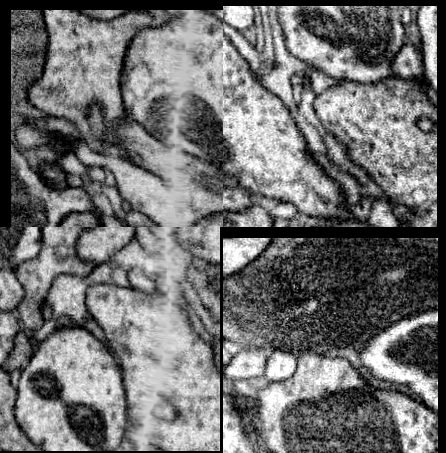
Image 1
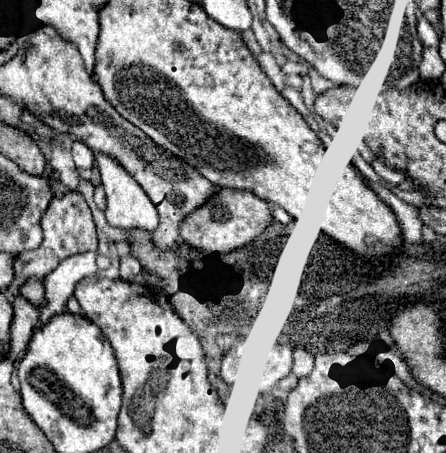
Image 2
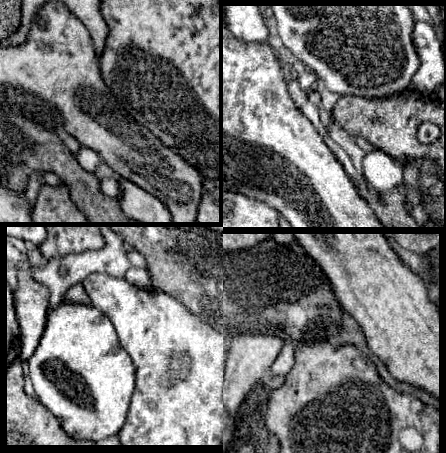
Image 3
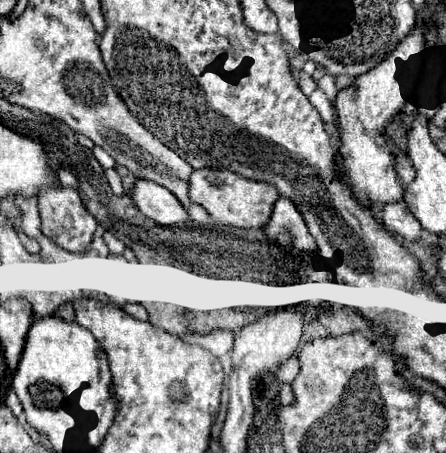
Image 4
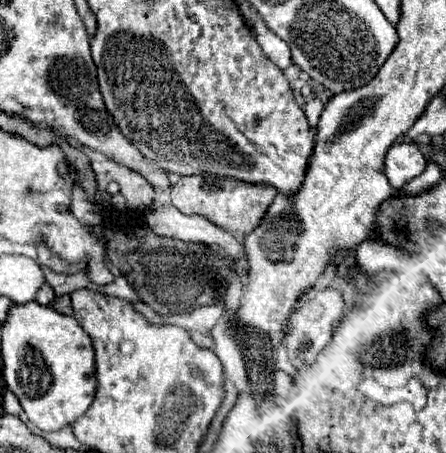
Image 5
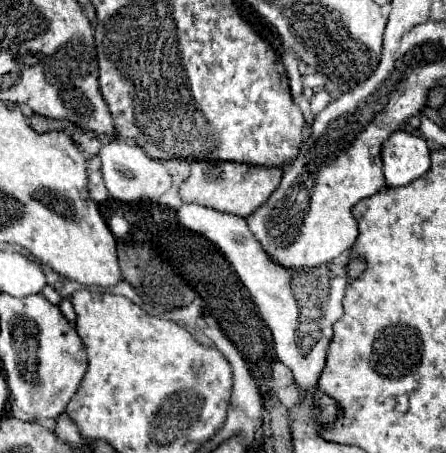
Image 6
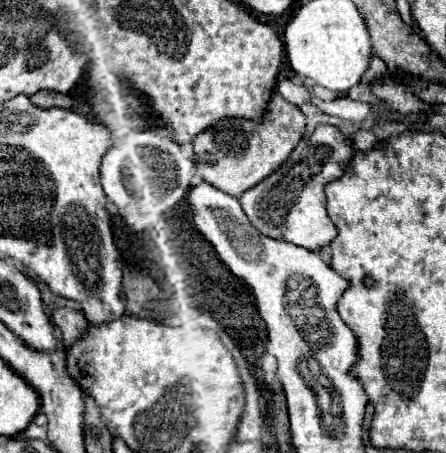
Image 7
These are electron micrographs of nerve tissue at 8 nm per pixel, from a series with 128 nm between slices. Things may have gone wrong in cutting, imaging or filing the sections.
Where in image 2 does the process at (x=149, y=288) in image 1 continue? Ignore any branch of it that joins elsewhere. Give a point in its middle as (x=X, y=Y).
(x=129, y=267)

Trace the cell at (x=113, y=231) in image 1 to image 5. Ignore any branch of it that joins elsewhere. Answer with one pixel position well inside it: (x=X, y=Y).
(x=169, y=222)

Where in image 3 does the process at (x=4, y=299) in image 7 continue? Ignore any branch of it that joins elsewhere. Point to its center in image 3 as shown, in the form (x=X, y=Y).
(x=79, y=372)

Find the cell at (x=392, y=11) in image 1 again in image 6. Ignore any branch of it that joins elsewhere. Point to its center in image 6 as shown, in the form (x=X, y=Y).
(x=340, y=34)

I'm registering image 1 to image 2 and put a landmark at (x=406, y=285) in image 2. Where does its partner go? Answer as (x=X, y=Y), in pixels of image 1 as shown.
(x=391, y=286)

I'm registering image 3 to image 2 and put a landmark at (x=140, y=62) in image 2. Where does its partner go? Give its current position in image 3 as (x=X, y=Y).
(x=148, y=61)

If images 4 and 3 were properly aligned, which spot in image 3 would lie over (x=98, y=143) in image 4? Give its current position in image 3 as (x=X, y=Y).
(x=93, y=150)

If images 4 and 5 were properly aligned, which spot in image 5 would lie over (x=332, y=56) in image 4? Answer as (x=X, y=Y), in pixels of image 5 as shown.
(x=328, y=71)

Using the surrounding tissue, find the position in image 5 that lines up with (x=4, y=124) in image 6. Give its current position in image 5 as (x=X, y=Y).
(x=1, y=127)

